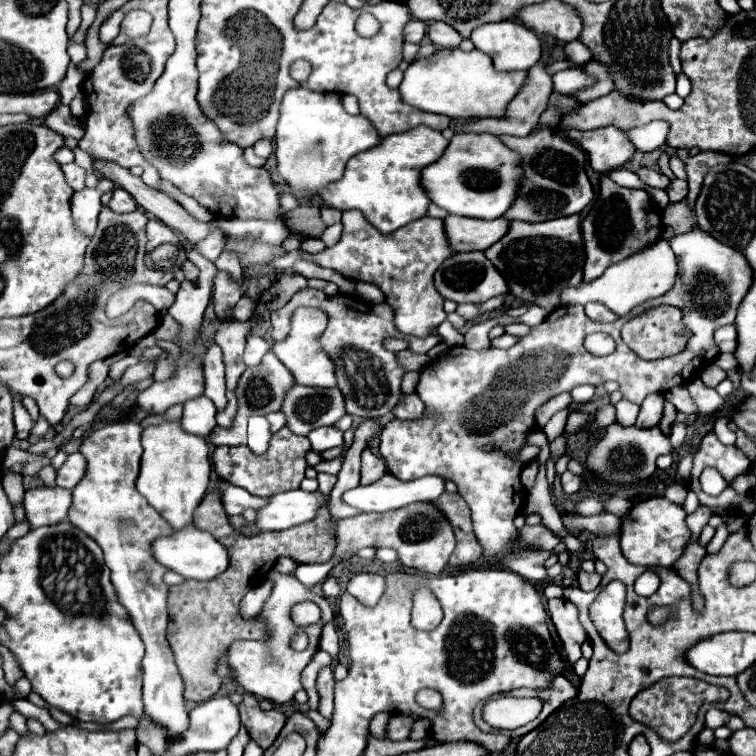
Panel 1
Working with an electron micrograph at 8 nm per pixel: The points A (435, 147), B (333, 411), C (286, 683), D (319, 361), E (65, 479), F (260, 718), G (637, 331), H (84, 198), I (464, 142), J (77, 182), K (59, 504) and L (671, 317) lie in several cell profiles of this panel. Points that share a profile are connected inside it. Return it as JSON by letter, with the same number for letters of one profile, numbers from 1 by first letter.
{"A":1,"B":2,"C":3,"D":4,"E":5,"F":6,"G":7,"H":8,"I":9,"J":10,"K":11,"L":7}

